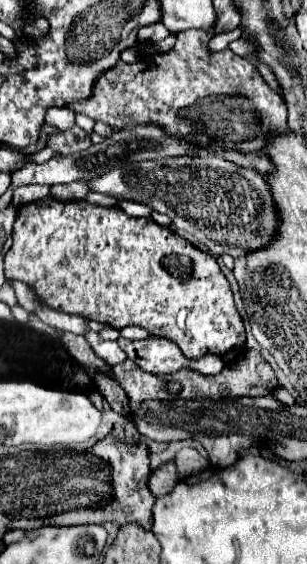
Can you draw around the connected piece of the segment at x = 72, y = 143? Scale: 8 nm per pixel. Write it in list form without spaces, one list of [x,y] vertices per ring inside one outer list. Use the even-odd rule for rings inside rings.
[[[73,125],[69,131],[63,131],[63,133],[57,133],[53,137],[49,137],[49,145],[45,149],[27,154],[27,157],[29,157],[31,162],[41,164],[51,159],[51,157],[55,157],[57,153],[69,155],[69,153],[83,151],[89,145],[91,145],[89,135],[81,127]]]

